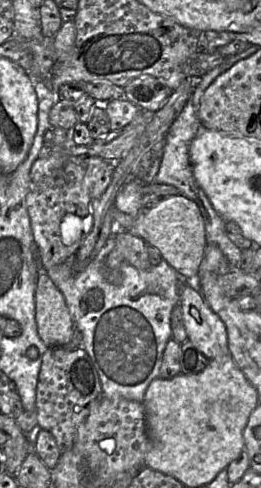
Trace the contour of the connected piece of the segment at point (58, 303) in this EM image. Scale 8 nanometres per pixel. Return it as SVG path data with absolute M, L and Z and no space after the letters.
M42 265L35 291L35 319L41 340L48 347L67 344L73 335L73 320L60 290Z

